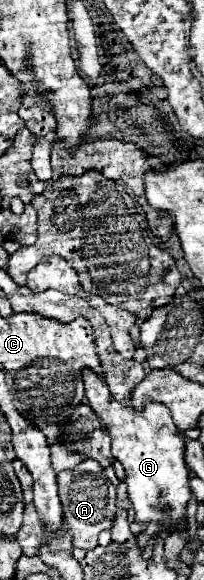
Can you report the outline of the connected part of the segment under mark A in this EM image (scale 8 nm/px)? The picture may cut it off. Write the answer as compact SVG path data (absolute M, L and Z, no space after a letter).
M86 459L74 469L58 473L58 493L62 501L64 525L62 531L72 535L72 545L80 549L94 549L102 529L112 529L116 515L116 487L108 481L102 465L94 459Z

